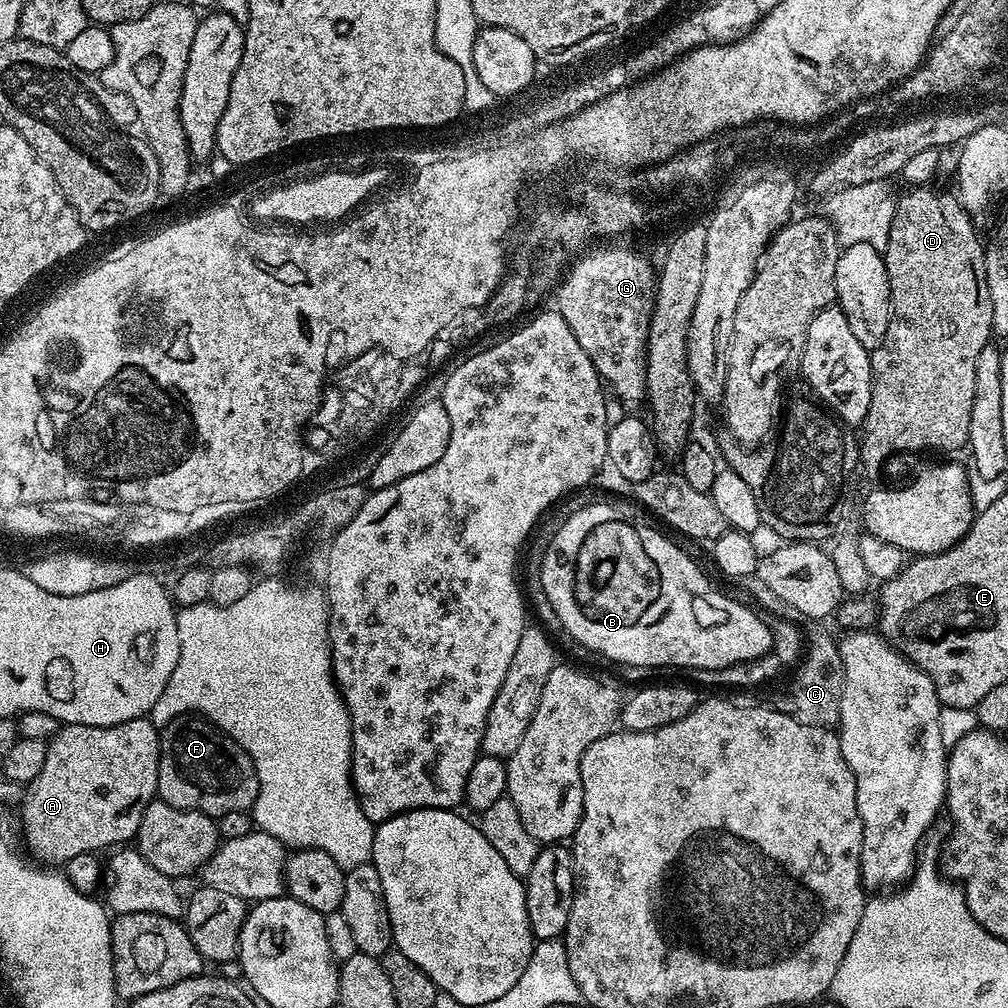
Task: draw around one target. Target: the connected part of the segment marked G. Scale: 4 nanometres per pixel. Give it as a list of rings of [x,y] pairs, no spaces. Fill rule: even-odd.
[[[618,242],[601,243],[599,245],[601,248],[589,247],[587,251],[577,255],[571,261],[563,279],[554,289],[554,297],[556,296],[554,308],[562,314],[562,318],[566,318],[566,326],[570,326],[574,338],[578,338],[578,346],[586,350],[586,358],[594,362],[594,370],[610,389],[611,395],[620,404],[629,406],[629,404],[638,403],[639,400],[641,403],[646,396],[644,390],[646,362],[644,359],[648,353],[648,327],[652,317],[657,277],[654,275],[654,265],[651,259],[645,253],[643,256],[642,253],[635,252],[634,249],[627,248],[624,244],[614,243]]]

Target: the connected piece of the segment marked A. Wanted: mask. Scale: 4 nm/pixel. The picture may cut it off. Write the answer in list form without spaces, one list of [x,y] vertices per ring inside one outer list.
[[[151,719],[131,720],[109,728],[64,724],[47,741],[47,745],[46,763],[38,778],[31,780],[23,789],[24,801],[18,811],[18,824],[27,851],[41,865],[64,866],[70,858],[96,852],[103,844],[124,846],[135,841],[146,806],[150,806],[150,802],[158,796],[160,732],[152,725]]]

